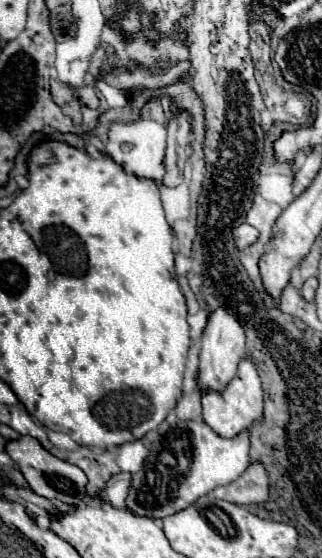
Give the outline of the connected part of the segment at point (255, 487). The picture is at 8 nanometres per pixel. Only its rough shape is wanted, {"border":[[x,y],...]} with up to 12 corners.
{"border":[[250,464],[214,496],[238,506],[268,498],[268,474]]}

